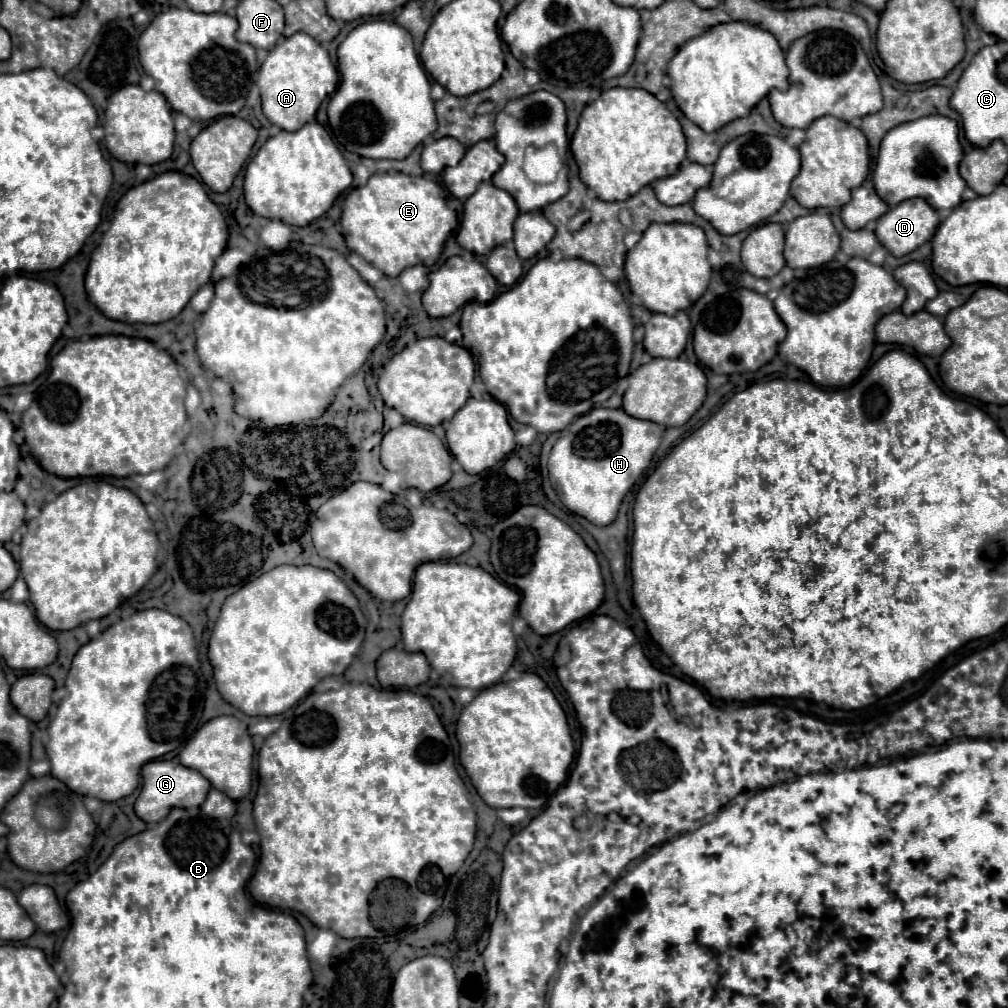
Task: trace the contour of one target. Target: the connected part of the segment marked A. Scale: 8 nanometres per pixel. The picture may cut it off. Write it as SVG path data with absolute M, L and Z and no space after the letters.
M294 33L292 37L286 37L282 43L268 51L266 61L258 69L258 87L262 93L262 113L266 115L266 119L284 131L298 131L304 123L314 119L320 103L334 93L334 89L338 87L338 71L330 61L328 51L322 49L316 39L306 33Z

